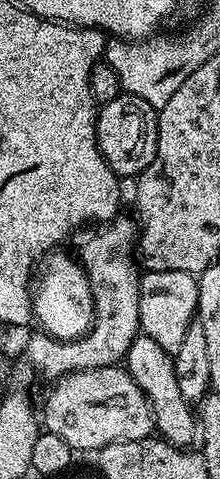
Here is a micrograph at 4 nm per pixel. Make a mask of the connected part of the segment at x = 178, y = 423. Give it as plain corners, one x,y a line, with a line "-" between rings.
138,336
129,343
129,351
125,358
127,374
141,387
143,394
151,404
151,414
155,416
155,433
168,441
170,445
180,447
194,446
197,441
197,413
186,397
181,395
174,375
174,356
160,347
154,339

